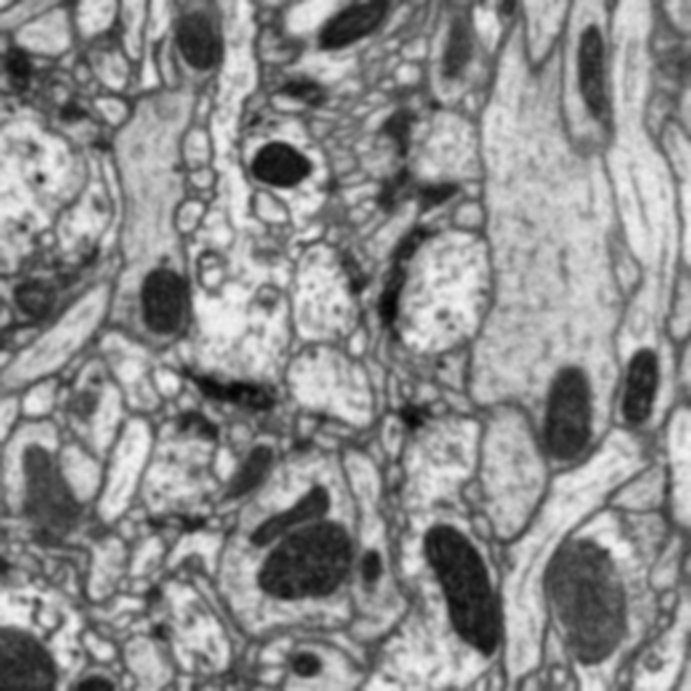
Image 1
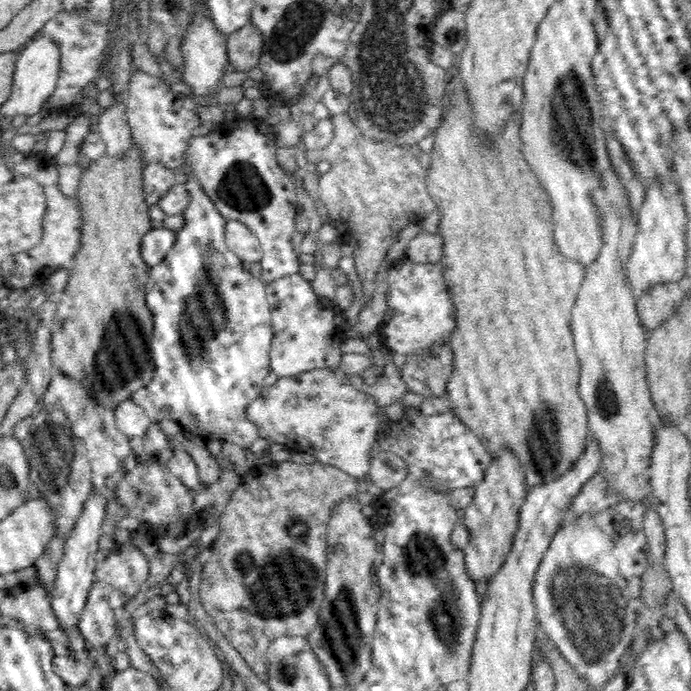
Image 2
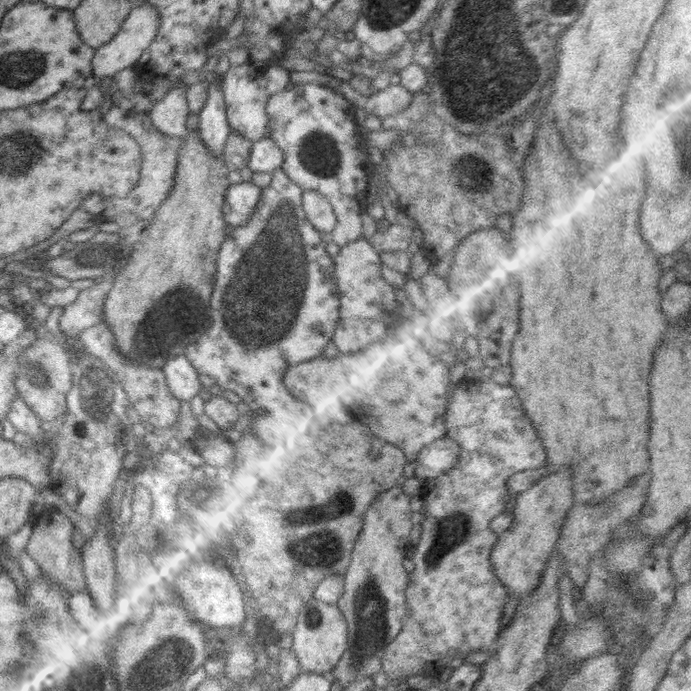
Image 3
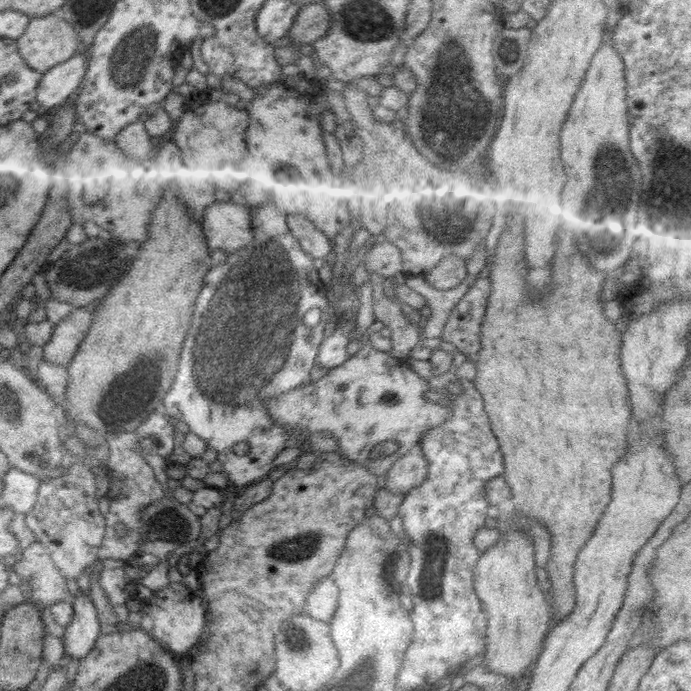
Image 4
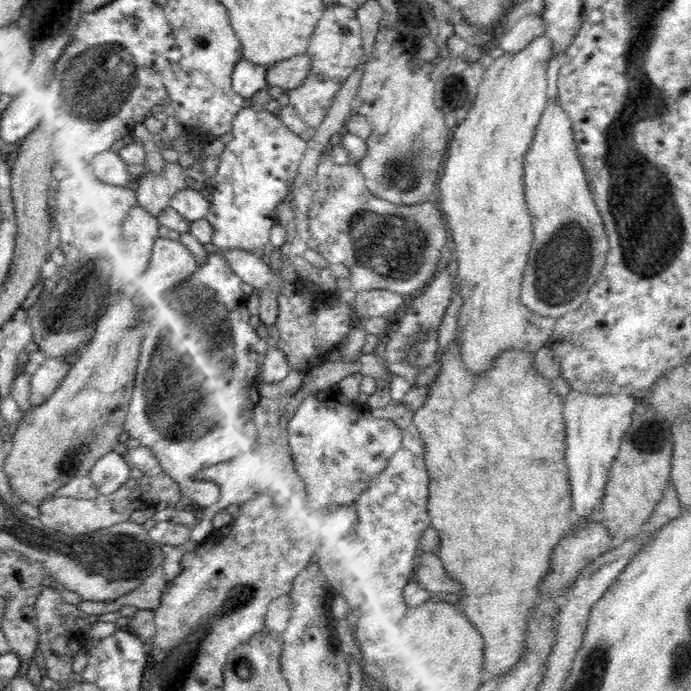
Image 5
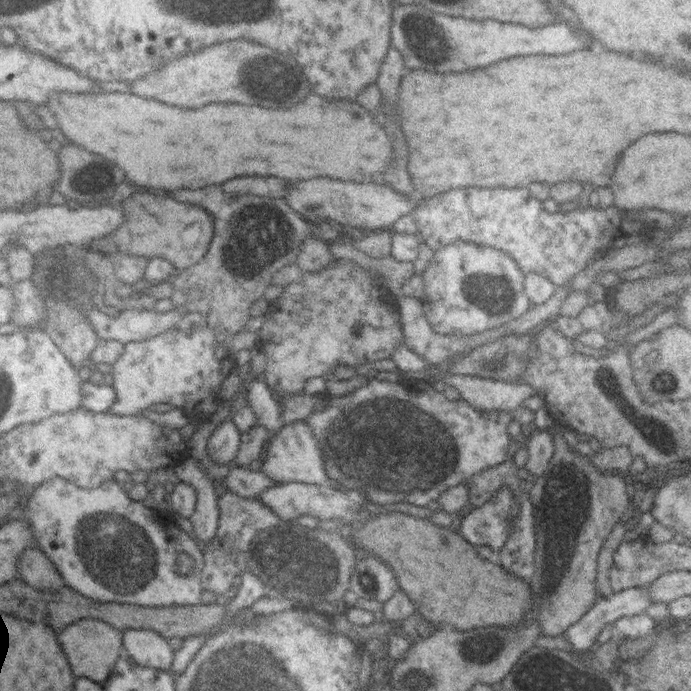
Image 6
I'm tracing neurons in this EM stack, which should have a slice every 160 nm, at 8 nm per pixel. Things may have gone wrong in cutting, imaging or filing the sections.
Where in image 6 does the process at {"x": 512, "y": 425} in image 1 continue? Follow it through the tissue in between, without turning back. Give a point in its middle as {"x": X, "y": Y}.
{"x": 684, "y": 174}

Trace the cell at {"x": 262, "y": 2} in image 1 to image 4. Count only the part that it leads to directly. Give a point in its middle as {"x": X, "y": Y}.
{"x": 278, "y": 13}

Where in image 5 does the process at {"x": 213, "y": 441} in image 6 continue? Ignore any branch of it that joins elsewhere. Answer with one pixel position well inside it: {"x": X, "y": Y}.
{"x": 194, "y": 206}

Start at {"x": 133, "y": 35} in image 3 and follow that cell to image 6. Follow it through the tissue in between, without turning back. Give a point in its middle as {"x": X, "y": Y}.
{"x": 144, "y": 646}

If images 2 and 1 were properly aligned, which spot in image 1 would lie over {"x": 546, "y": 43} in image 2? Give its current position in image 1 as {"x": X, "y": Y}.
{"x": 576, "y": 26}

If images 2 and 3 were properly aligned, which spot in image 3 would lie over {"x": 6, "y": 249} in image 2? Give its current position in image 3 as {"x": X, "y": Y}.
{"x": 84, "y": 194}

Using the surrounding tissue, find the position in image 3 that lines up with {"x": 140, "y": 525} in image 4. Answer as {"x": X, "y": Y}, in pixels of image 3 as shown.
{"x": 157, "y": 491}

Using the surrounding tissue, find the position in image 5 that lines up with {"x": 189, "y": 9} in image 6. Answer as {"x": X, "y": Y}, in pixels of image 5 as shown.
{"x": 628, "y": 199}

